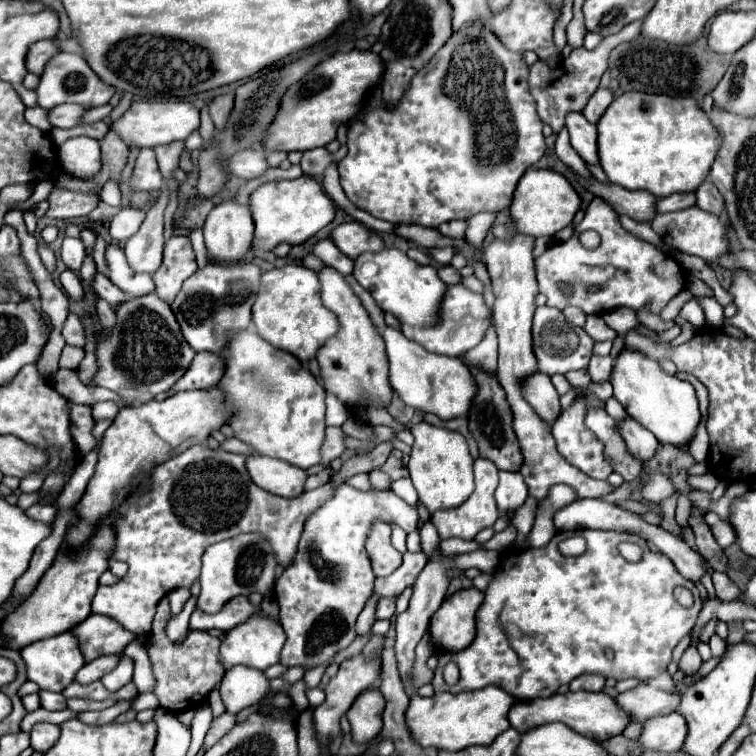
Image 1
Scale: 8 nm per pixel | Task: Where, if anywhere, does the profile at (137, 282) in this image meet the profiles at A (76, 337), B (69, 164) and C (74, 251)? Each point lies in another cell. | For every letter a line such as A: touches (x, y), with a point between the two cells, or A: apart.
A: apart
B: apart
C: apart

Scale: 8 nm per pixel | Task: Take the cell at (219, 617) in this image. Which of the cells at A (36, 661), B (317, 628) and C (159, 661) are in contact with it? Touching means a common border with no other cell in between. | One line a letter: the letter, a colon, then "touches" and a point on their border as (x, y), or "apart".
A: apart
B: apart
C: touches (203, 629)

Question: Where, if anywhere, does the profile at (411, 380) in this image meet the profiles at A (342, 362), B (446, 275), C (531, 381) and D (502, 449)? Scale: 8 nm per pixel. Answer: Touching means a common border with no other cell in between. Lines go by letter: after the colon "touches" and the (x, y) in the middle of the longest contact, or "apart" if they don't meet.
A: touches (387, 360)
B: apart
C: apart
D: touches (476, 392)

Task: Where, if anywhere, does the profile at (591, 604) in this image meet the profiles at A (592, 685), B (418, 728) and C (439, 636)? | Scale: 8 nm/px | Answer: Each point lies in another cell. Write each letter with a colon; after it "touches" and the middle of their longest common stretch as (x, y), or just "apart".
A: touches (588, 673)
B: touches (479, 689)
C: touches (474, 634)

